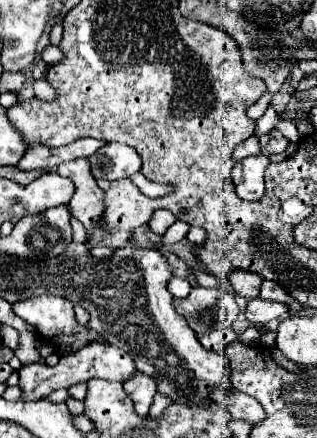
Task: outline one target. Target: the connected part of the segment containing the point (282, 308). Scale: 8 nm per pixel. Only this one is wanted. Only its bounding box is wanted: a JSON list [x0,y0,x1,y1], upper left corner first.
[245,299,289,323]

